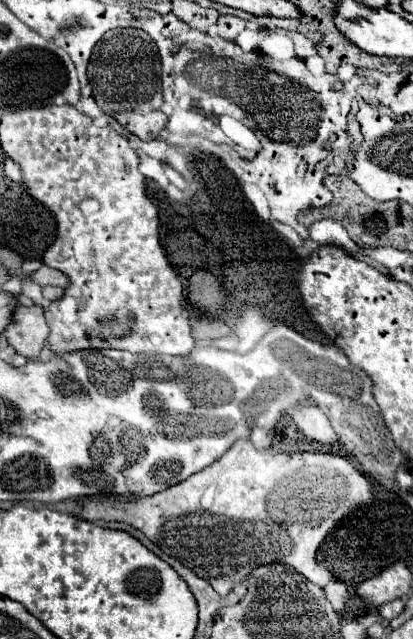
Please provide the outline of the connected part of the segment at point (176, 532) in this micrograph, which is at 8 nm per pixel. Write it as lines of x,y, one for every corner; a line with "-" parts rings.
237,440
217,462
159,494
125,502
87,500
81,504
81,512
77,516
89,522
117,520
135,526
165,550
165,554
195,570
195,574
207,580
217,594
225,596
235,582
245,580
253,570
253,560
285,562
314,584
325,587
332,580
331,572
321,565
322,573
314,573
319,572
314,569
319,567
317,552
325,536
329,532
337,532
337,524
347,518
347,514
361,510
361,506
371,502
371,482
345,456
331,452
277,454
275,450
257,450
249,440

